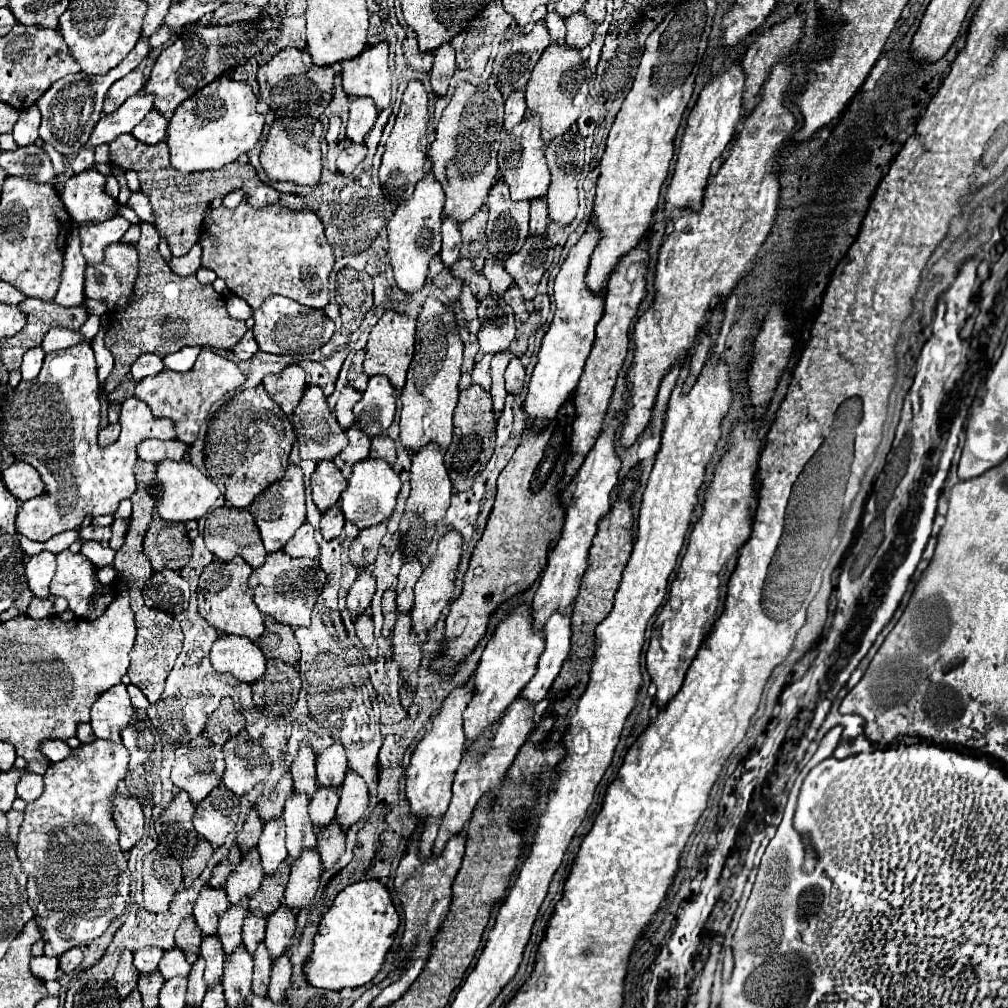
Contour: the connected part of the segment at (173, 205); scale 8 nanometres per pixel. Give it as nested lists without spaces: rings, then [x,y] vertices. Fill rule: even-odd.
[[[131,133],[119,135],[109,145],[111,151],[111,163],[127,169],[137,171],[141,191],[151,199],[153,217],[155,217],[155,229],[163,239],[167,239],[169,249],[175,257],[185,255],[197,241],[201,233],[201,221],[205,215],[205,209],[215,197],[225,197],[229,191],[241,189],[245,195],[245,201],[251,203],[253,209],[263,209],[267,205],[281,205],[291,209],[293,213],[299,211],[319,211],[319,203],[309,197],[297,197],[297,195],[285,195],[275,191],[273,187],[259,181],[255,169],[251,165],[241,163],[229,163],[217,171],[205,171],[205,173],[181,173],[171,167],[169,163],[169,147],[165,141],[157,145],[147,145],[137,141]]]

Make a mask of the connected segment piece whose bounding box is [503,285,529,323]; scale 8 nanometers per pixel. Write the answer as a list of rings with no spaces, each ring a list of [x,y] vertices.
[[[513,285],[513,287],[509,287],[509,291],[503,295],[503,299],[505,299],[505,303],[513,309],[515,319],[517,319],[519,323],[525,323],[527,317],[529,317],[529,311],[527,311],[525,301],[521,299],[521,291],[517,291],[517,287]]]

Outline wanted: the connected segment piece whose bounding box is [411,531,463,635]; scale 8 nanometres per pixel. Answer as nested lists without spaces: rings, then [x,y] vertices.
[[[447,531],[447,535],[439,541],[439,547],[437,547],[437,553],[435,553],[433,561],[423,571],[423,575],[419,577],[419,581],[415,585],[415,605],[413,605],[413,611],[411,611],[411,619],[413,619],[413,631],[411,633],[413,635],[435,631],[435,625],[439,621],[439,613],[453,599],[455,573],[457,573],[457,565],[459,565],[459,559],[461,559],[461,545],[463,545],[463,541],[457,535],[457,531]]]

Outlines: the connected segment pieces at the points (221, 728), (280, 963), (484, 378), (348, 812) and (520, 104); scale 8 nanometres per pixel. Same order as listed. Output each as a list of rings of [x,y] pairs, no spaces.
[[[223,697],[217,711],[209,717],[205,731],[215,745],[223,747],[231,737],[235,737],[235,735],[239,735],[239,731],[247,729],[247,725],[249,723],[247,723],[245,715],[235,707],[233,699]]]
[[[285,953],[281,955],[281,959],[277,959],[277,963],[273,963],[273,971],[271,971],[267,995],[273,1003],[285,1003],[289,981],[291,981],[291,963],[289,963],[289,955]]]
[[[485,355],[479,363],[475,363],[475,369],[473,369],[473,373],[471,373],[473,383],[475,383],[475,385],[481,385],[485,391],[489,391],[489,387],[491,387],[489,363],[491,363],[491,355]]]
[[[347,771],[345,783],[343,783],[339,793],[341,793],[341,799],[337,805],[335,819],[343,829],[349,829],[351,825],[355,825],[363,817],[363,813],[369,805],[367,785],[355,771]]]
[[[523,91],[509,95],[505,101],[505,123],[503,123],[505,131],[511,131],[513,127],[517,127],[523,121],[523,115],[525,115]]]

